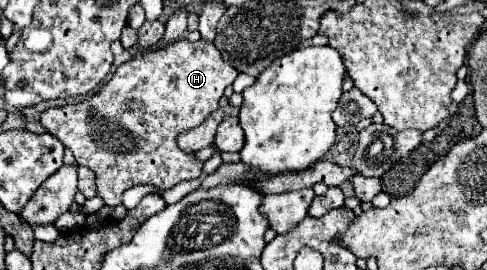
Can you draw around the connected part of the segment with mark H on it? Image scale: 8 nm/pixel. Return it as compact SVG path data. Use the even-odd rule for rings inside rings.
M181 38L167 48L155 50L155 54L135 56L129 62L121 64L113 78L99 88L97 94L83 102L75 102L61 108L49 108L41 114L41 124L55 138L63 142L63 146L71 148L79 166L89 166L97 174L97 196L105 200L107 206L121 204L121 196L125 190L137 184L149 184L157 190L169 190L181 180L199 178L203 172L203 164L193 158L193 154L185 154L177 146L177 134L199 126L213 110L219 108L219 98L223 90L233 84L237 78L237 70L223 62L219 50L205 42L189 42Z

